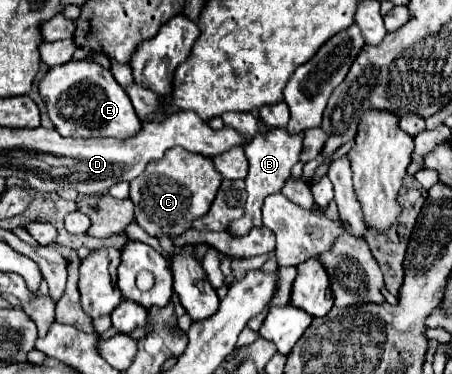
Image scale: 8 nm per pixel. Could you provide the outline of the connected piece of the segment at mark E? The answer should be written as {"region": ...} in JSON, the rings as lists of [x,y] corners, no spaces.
{"region":[[[71,60],[53,66],[39,82],[39,94],[47,106],[47,116],[63,136],[79,138],[131,138],[141,130],[141,120],[127,92],[117,84],[111,70],[91,60]]]}

